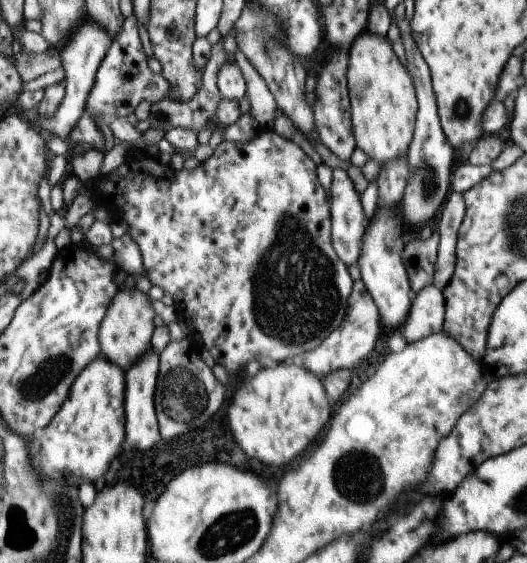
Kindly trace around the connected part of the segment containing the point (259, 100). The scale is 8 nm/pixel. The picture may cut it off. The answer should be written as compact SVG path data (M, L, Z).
M238 48L234 51L233 62L241 70L245 80L245 95L250 104L249 115L257 122L261 130L270 128L275 118L274 110L277 107L275 98Z

